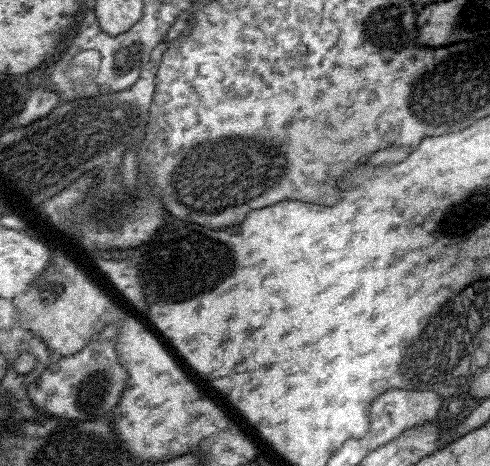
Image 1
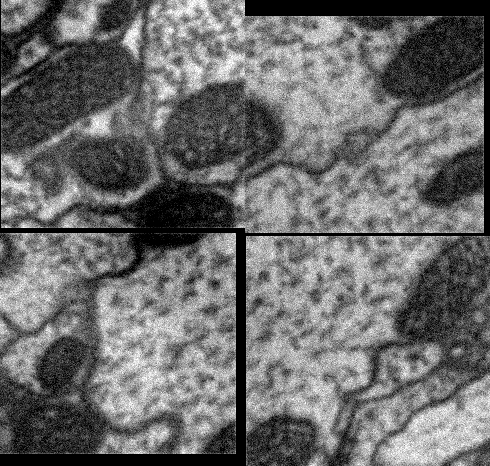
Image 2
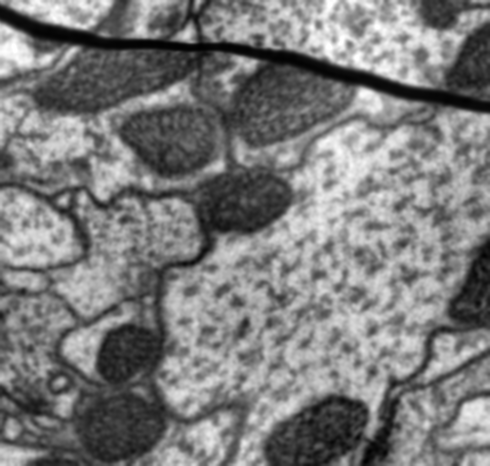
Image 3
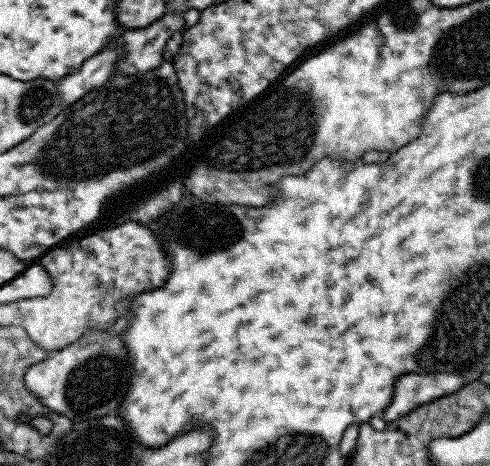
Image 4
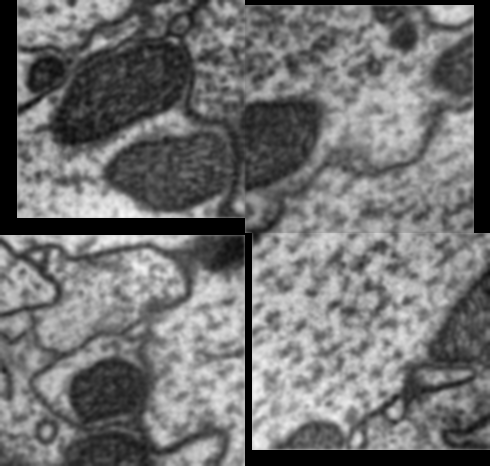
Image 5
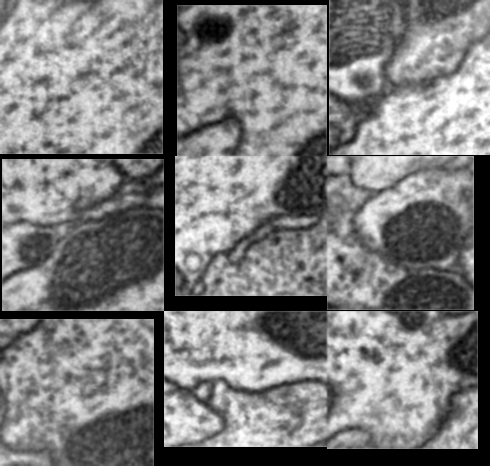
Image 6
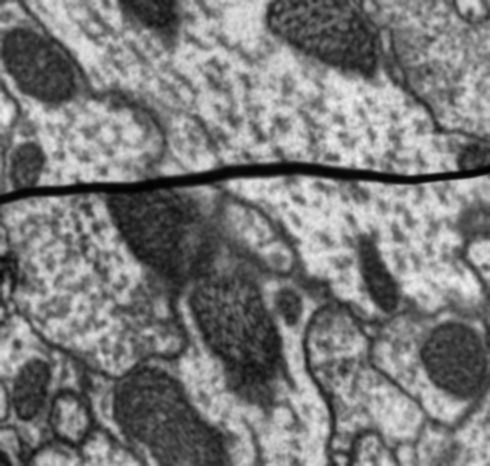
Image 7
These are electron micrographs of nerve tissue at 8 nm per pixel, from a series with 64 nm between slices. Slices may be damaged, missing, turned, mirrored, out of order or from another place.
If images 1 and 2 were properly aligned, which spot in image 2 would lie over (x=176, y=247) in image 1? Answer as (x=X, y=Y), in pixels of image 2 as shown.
(x=164, y=205)

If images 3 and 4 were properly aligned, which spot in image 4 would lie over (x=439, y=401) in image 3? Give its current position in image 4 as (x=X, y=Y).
(x=404, y=439)

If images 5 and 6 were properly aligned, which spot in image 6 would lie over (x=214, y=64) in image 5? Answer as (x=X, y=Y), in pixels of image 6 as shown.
(x=24, y=398)

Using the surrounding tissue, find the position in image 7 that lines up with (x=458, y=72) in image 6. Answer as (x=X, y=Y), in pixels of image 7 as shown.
(x=260, y=212)

